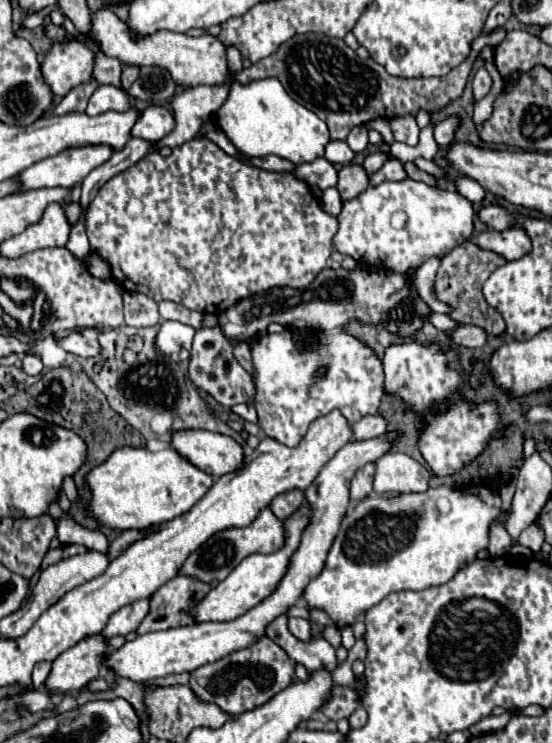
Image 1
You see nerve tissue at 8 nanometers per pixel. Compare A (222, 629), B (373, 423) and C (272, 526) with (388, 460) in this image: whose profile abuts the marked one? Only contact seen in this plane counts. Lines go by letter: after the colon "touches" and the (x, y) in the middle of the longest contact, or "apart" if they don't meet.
A: touches (382, 455)
B: apart
C: apart

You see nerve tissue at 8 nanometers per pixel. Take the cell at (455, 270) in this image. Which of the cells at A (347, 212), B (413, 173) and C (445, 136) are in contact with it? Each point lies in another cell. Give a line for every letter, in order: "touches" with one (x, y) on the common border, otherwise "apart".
A: touches (456, 246)
B: apart
C: apart

